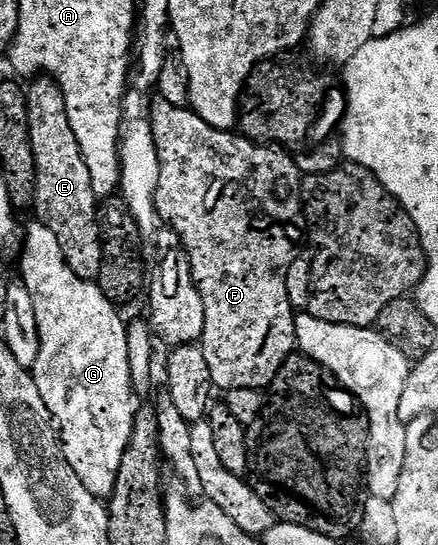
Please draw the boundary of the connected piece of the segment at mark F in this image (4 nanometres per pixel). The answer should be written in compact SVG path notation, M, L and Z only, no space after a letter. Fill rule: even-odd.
M156 97L155 103L151 106L151 115L149 115L149 121L151 124L151 131L153 132L153 140L155 141L155 147L159 153L159 179L157 180L157 190L155 192L155 211L159 213L160 219L170 229L176 230L179 234L179 239L183 241L183 247L187 250L187 257L191 260L191 275L195 281L195 287L197 292L201 296L201 304L205 310L205 322L203 328L203 336L201 339L201 345L205 352L205 364L209 364L209 376L211 377L212 387L221 388L220 391L226 392L233 388L253 388L254 390L263 390L265 384L270 383L271 379L275 377L275 373L281 368L281 364L290 354L296 353L297 343L295 340L295 319L297 317L296 311L293 309L291 301L289 300L289 292L287 291L287 270L291 266L291 261L297 257L297 251L299 245L304 245L305 242L305 215L303 212L303 184L301 181L301 173L299 174L299 166L294 157L288 151L274 145L274 144L260 144L258 142L252 142L251 139L243 137L242 133L232 132L230 130L218 130L213 128L209 124L205 124L205 120L201 120L201 116L197 116L195 111L187 106L174 106L169 104L165 99Z

